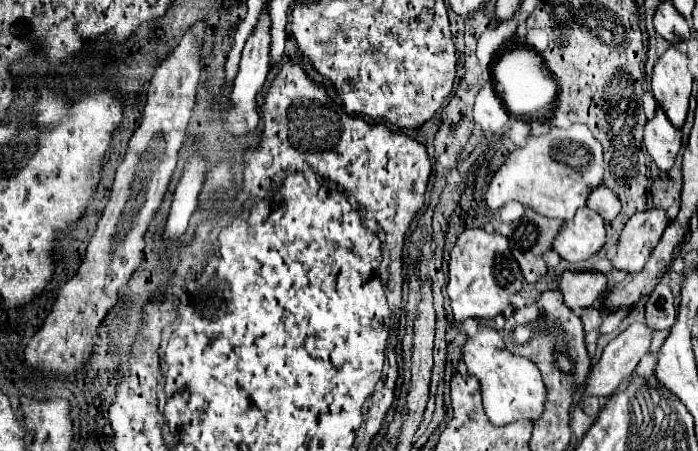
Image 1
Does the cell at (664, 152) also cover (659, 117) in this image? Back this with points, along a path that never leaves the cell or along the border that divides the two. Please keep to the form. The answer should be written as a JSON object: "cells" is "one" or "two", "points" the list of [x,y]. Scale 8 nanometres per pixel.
{"cells":"one","points":[[660,135]]}

